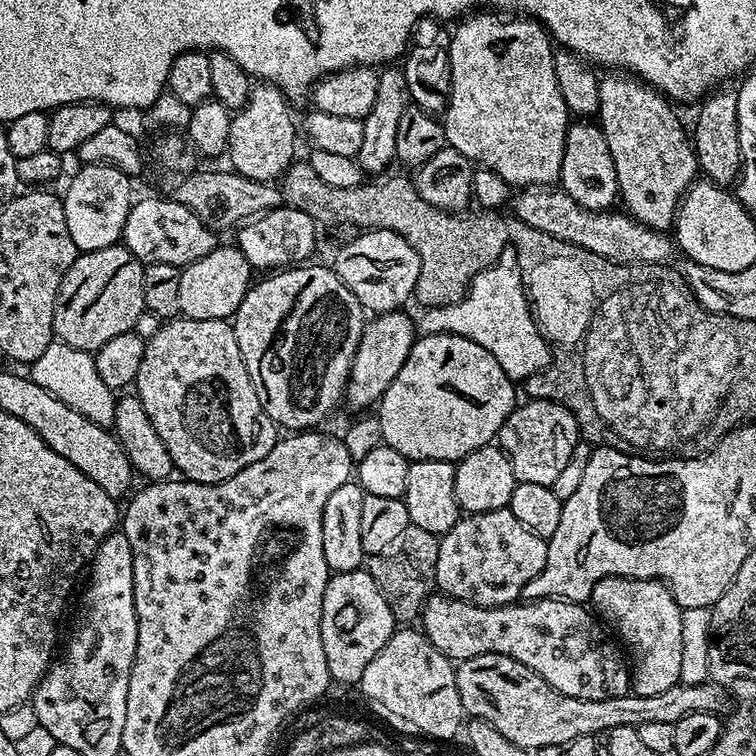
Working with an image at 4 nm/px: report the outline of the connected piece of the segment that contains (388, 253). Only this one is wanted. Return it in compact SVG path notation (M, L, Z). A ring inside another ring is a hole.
M374 228L361 231L348 240L336 252L334 271L336 277L358 298L369 313L395 312L413 299L420 277L418 254L406 238L394 234L394 230Z

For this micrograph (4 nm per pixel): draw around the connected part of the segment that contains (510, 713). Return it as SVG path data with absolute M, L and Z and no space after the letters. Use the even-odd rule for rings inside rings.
M491 652L490 654L478 654L461 659L455 665L456 685L458 686L458 698L462 698L462 706L469 717L490 722L498 734L502 734L510 742L514 742L519 748L539 750L544 747L563 746L574 738L583 736L599 737L607 734L618 726L630 726L639 728L646 722L666 722L673 725L678 718L684 718L686 714L694 712L723 713L726 693L723 688L711 682L698 685L686 685L678 683L670 686L670 690L662 690L662 694L646 694L638 696L629 690L622 696L607 696L605 700L591 700L590 698L570 698L570 694L562 694L554 690L546 681L530 666L518 662L511 654L506 652Z

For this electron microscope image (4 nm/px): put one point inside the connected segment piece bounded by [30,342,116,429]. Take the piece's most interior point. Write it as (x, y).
(70, 374)

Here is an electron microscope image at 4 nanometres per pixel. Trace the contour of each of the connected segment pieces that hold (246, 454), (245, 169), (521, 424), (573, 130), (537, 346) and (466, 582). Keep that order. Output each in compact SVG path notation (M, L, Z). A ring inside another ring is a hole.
M173 318L161 323L158 334L154 334L154 338L150 338L145 343L142 366L138 366L134 392L140 397L142 406L146 406L146 415L150 418L150 426L154 426L154 430L158 430L158 438L162 438L162 446L166 446L166 450L170 450L173 469L185 480L193 480L199 484L217 484L234 474L238 474L238 470L258 462L258 458L266 458L266 454L270 454L270 450L276 445L278 426L264 413L260 395L254 390L254 382L246 370L242 350L238 350L238 338L228 320Z
M263 82L257 83L253 87L250 98L246 106L235 113L230 126L230 138L228 139L228 150L226 160L229 160L231 171L242 174L246 178L255 180L266 180L276 182L284 175L284 171L297 159L296 153L296 132L298 136L298 124L292 121L292 116L288 113L289 97L285 96L279 88L272 84Z
M525 399L517 403L506 422L502 422L498 447L510 458L517 481L551 486L566 462L570 462L570 454L574 454L574 446L581 438L578 422L569 408L553 400Z
M588 118L569 123L558 184L588 212L607 212L615 205L612 203L617 203L620 194L618 170L614 170L614 158L610 158L610 146L599 123Z
M510 246L500 252L500 261L489 268L481 267L476 275L467 281L468 293L461 295L450 304L443 304L441 308L423 309L418 316L418 328L425 336L437 336L440 332L449 332L452 336L469 336L478 346L490 350L502 366L502 370L513 382L523 382L529 376L537 375L544 371L550 363L550 345L544 339L543 331L532 315L532 308L528 304L528 296L524 292L524 283L520 277L520 267L516 261L516 251Z
M510 509L486 510L461 515L460 520L440 537L438 546L438 566L435 587L445 596L465 600L467 604L483 608L497 608L503 604L515 604L521 599L520 591L546 566L547 539L538 534L530 534Z

